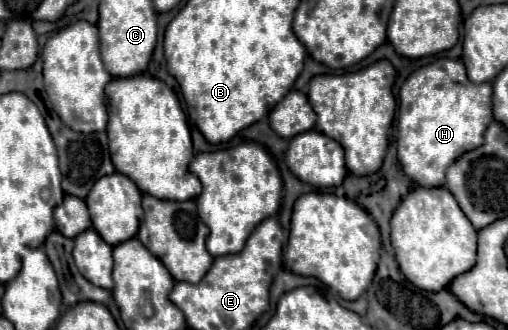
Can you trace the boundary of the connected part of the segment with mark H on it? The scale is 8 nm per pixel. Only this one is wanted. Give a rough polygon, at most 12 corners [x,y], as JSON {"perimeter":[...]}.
{"perimeter":[[460,59],[400,87],[398,161],[420,187],[484,143],[492,85]]}

